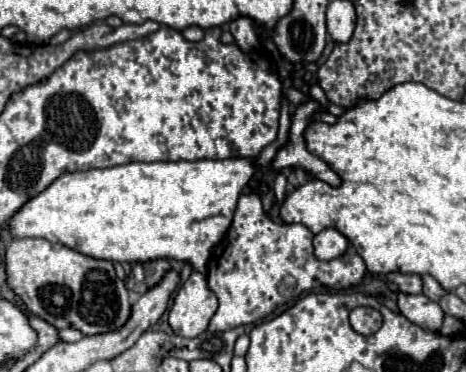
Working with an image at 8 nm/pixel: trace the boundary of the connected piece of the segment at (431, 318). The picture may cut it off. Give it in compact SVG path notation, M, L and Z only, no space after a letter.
M397 293L397 307L401 315L405 315L411 323L439 331L443 321L443 311L437 307L435 301L427 299L425 295L409 295L409 293Z

